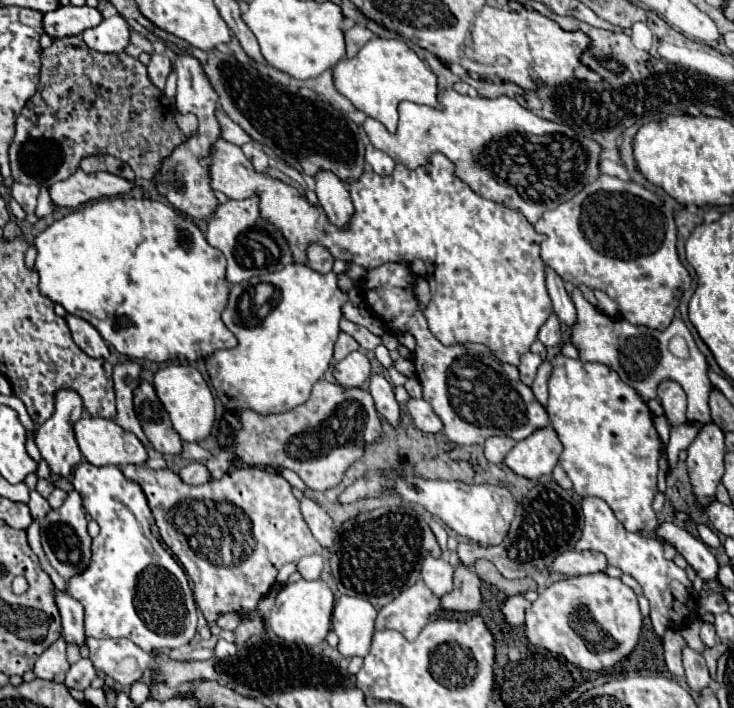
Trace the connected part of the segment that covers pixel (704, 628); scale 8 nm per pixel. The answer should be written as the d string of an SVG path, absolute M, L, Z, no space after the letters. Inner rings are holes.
M704 622L704 624L700 626L700 640L702 640L702 644L704 644L706 648L712 648L712 646L718 644L718 636L716 636L716 630L714 630L712 624Z

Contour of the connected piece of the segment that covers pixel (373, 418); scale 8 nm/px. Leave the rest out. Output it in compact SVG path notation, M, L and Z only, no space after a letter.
M318 380L310 398L288 412L262 416L252 410L242 410L238 418L242 426L232 440L236 458L248 466L294 470L310 490L336 488L346 468L364 454L364 446L382 436L370 392L342 388L326 380Z

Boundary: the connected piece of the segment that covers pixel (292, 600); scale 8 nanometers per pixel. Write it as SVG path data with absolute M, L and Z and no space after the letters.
M300 580L296 584L284 586L282 592L276 596L276 604L270 610L270 628L278 638L282 638L286 642L316 646L316 644L324 642L326 634L330 632L332 608L334 608L334 596L326 582Z

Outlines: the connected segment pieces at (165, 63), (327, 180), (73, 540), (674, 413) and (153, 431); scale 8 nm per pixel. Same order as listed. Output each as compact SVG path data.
M152 54L152 60L148 64L148 76L152 80L152 84L160 90L164 90L164 82L170 74L170 58L166 54Z
M320 170L316 176L316 196L320 206L324 208L324 212L328 214L328 220L338 226L344 228L350 220L350 216L354 214L354 206L350 202L350 194L346 184L332 172L328 170Z
M76 490L68 492L64 504L56 510L50 510L42 520L40 520L40 536L42 536L42 548L46 552L48 562L56 568L56 572L62 578L72 578L80 574L84 568L90 564L90 544L92 538L86 530L86 518L84 518L84 508L82 508L82 498Z
M664 380L658 386L658 400L662 402L664 416L672 428L686 422L686 394L680 388L680 384Z
M142 382L134 390L134 408L152 448L160 454L178 456L182 452L182 440L172 428L170 418L164 412L164 406L160 404L150 382Z

